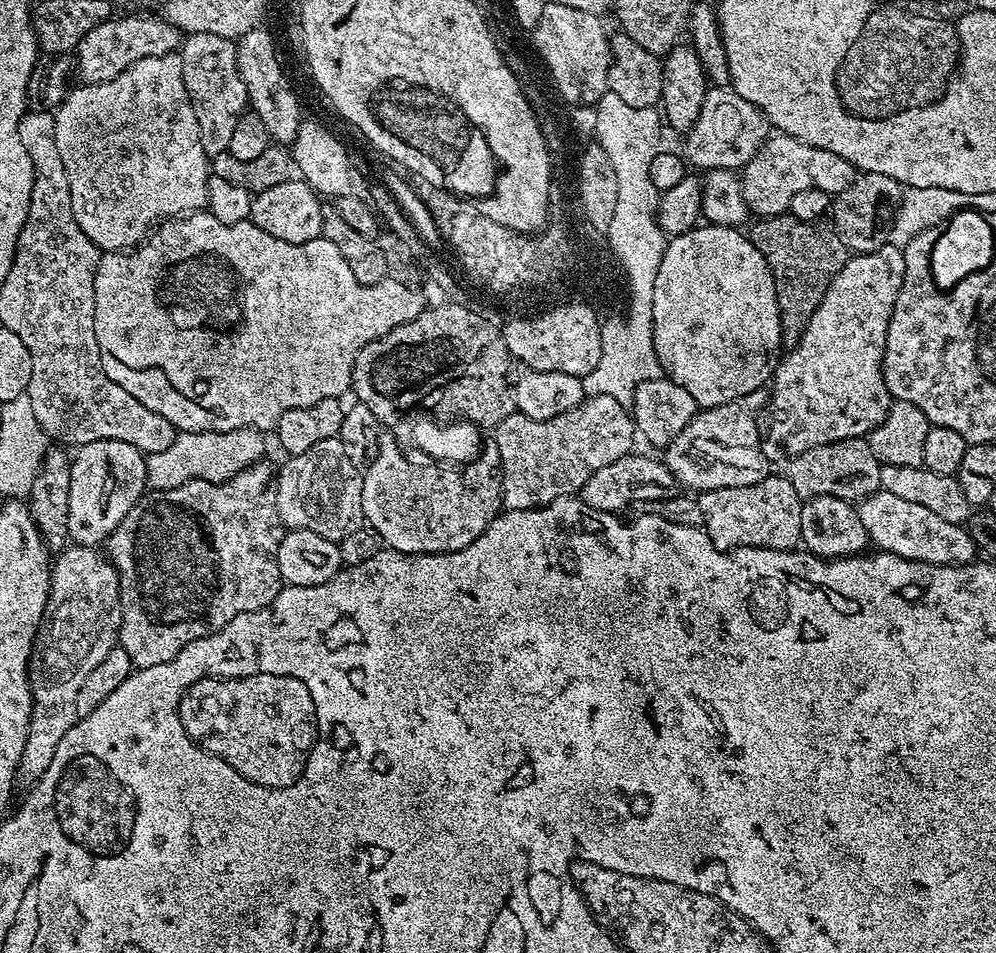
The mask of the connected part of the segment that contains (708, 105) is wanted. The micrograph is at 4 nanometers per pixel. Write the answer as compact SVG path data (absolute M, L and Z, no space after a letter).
M712 86L709 87L702 102L698 118L683 137L685 140L682 156L691 167L693 164L694 167L700 168L699 170L710 168L740 170L750 162L750 158L769 135L768 119L750 102L746 102L746 98L742 98L730 86Z

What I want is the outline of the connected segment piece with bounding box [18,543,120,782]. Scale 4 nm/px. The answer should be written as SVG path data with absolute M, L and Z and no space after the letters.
M69 543L64 551L55 557L50 571L52 584L48 588L48 601L44 607L44 616L40 620L40 625L36 631L36 641L32 643L32 656L28 659L28 685L32 687L32 717L28 727L28 741L22 750L22 758L18 769L19 779L21 781L28 780L27 782L39 780L40 775L46 770L46 766L50 766L50 758L54 758L54 750L58 750L58 742L62 742L62 738L66 738L66 730L70 730L70 726L76 724L78 719L76 703L78 702L78 690L82 687L82 681L90 675L90 670L94 670L94 666L98 666L98 662L102 662L102 658L106 658L106 654L110 654L112 648L117 647L120 630L120 576L117 574L111 560L99 547Z

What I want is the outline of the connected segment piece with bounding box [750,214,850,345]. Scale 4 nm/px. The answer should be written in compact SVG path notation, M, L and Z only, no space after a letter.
M787 214L766 216L755 222L757 224L750 231L750 239L758 254L766 258L766 266L770 266L770 274L774 278L780 311L781 345L788 340L797 344L830 282L850 258L849 250L828 222L799 220Z

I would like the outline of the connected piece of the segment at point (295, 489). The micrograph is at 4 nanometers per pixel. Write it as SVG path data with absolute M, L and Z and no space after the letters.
M339 438L335 440L327 440L326 442L317 442L315 446L310 446L310 450L306 450L297 456L288 456L285 459L285 464L282 463L278 468L278 475L276 478L276 497L278 498L278 514L280 515L280 523L284 525L285 529L291 530L293 528L302 528L304 530L314 530L314 534L322 534L322 538L330 538L331 540L339 542L346 538L359 528L365 527L366 521L364 519L364 511L362 510L362 482L364 481L361 469L354 462L350 462L350 457L346 454L346 450L342 447L342 442Z

